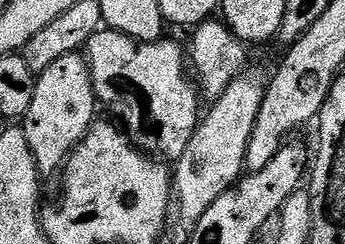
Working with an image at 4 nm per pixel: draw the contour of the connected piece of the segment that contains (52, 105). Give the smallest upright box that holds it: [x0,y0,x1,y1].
[23,53,99,180]

